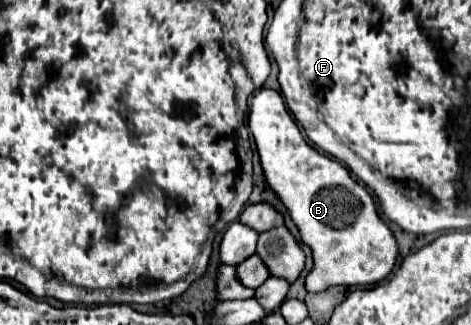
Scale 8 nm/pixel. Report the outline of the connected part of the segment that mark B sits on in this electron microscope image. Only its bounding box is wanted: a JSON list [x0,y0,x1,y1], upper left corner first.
[248,90,398,292]

